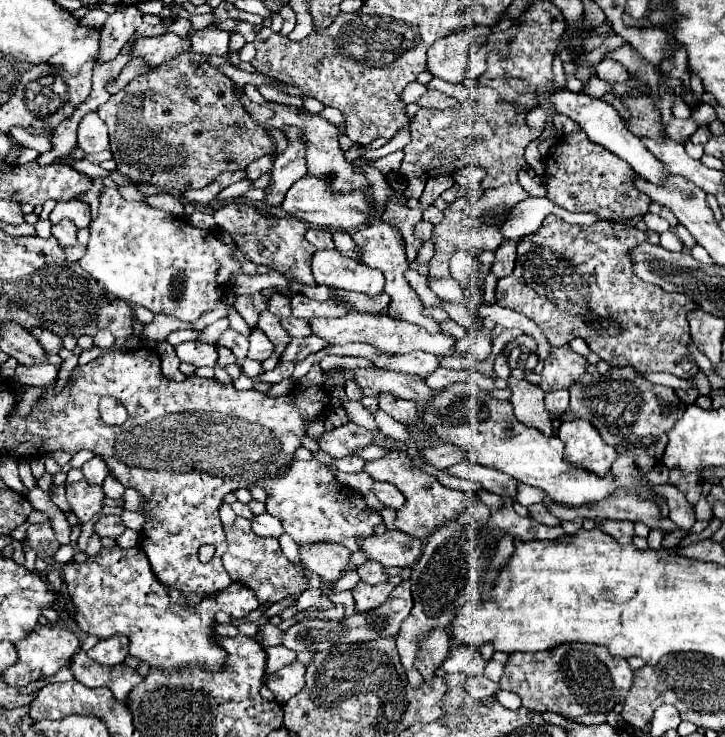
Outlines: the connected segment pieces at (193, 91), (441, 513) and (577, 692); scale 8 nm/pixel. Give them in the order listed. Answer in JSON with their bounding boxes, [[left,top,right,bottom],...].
[[97,53,275,193],[365,451,479,539],[501,643,633,719]]

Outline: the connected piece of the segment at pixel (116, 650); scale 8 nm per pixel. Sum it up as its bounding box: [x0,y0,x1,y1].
[87,635,129,667]

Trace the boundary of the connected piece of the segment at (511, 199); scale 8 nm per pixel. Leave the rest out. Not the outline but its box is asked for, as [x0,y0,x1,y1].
[427,183,529,287]

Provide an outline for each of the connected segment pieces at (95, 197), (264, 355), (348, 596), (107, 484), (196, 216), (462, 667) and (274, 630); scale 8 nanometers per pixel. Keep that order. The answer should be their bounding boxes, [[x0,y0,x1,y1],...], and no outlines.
[[79,178,103,221],[249,327,275,361],[331,591,355,619],[103,474,125,500],[188,211,217,231],[443,645,487,677],[257,625,285,647]]

